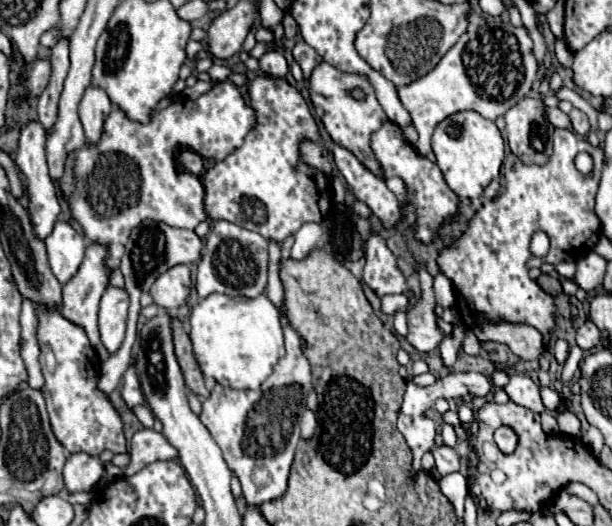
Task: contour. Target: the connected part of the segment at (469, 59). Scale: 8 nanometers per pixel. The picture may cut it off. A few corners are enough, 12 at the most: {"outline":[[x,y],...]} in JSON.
{"outline":[[473,17],[433,71],[397,89],[427,155],[471,109],[497,119],[529,95],[525,27]]}

